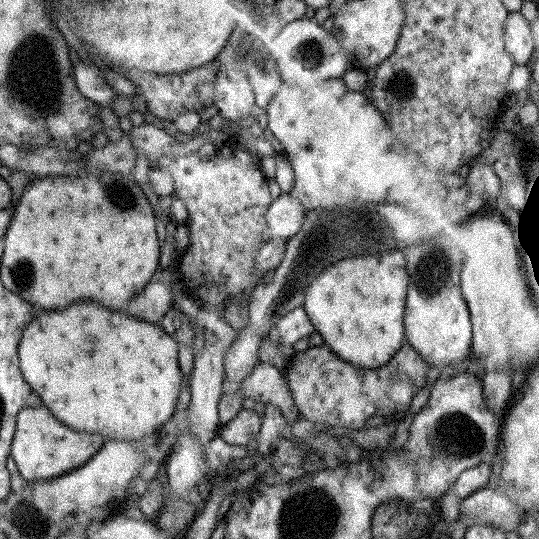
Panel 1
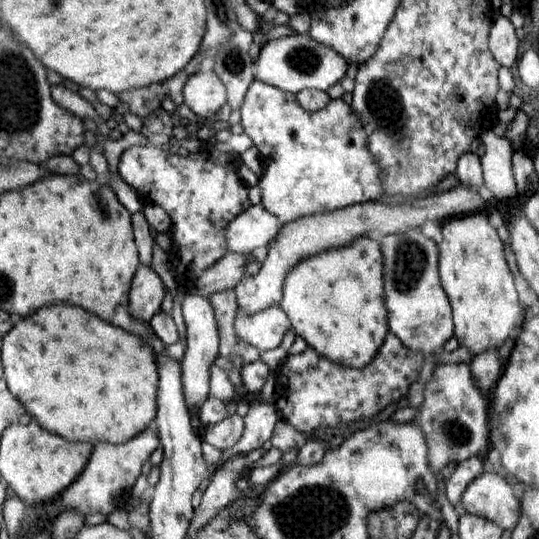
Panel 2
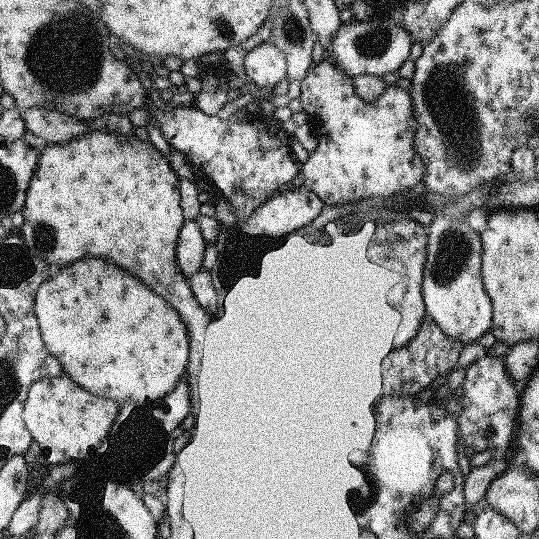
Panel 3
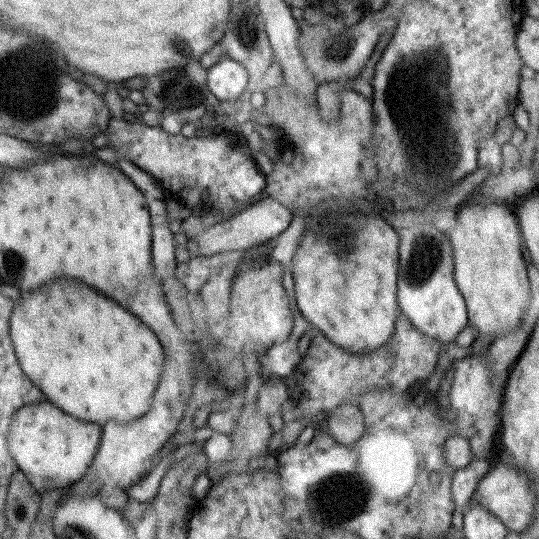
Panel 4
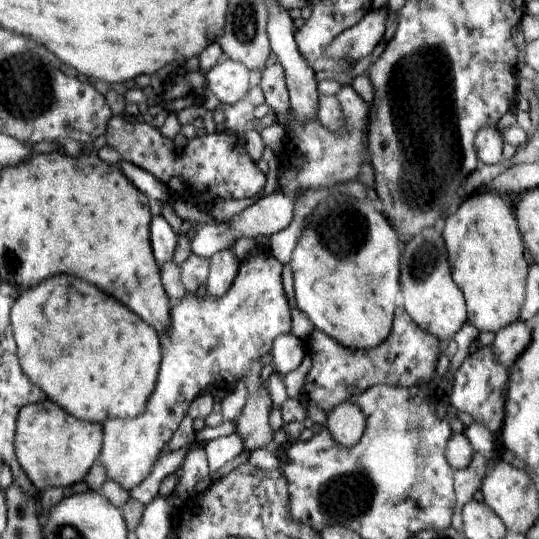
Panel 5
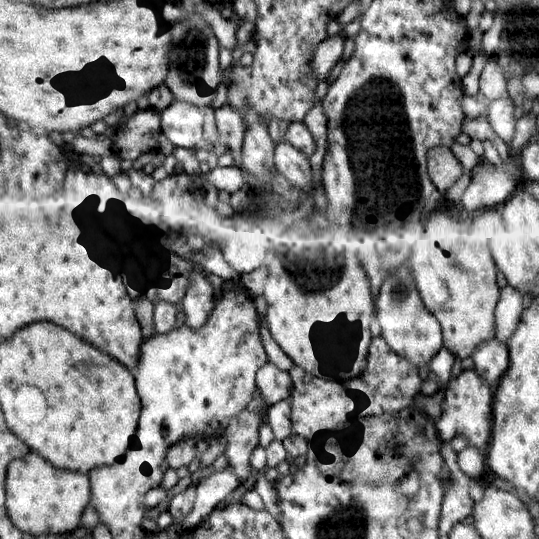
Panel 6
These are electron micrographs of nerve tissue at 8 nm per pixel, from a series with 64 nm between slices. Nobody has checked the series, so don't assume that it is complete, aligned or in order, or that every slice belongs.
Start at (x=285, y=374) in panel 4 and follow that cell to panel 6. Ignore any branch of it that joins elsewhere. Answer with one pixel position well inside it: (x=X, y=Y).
(x=274, y=385)

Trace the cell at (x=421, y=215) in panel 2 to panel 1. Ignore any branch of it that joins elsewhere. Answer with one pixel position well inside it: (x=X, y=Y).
(x=361, y=228)

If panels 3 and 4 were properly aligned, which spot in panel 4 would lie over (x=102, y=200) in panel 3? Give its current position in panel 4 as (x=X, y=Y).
(x=71, y=225)

